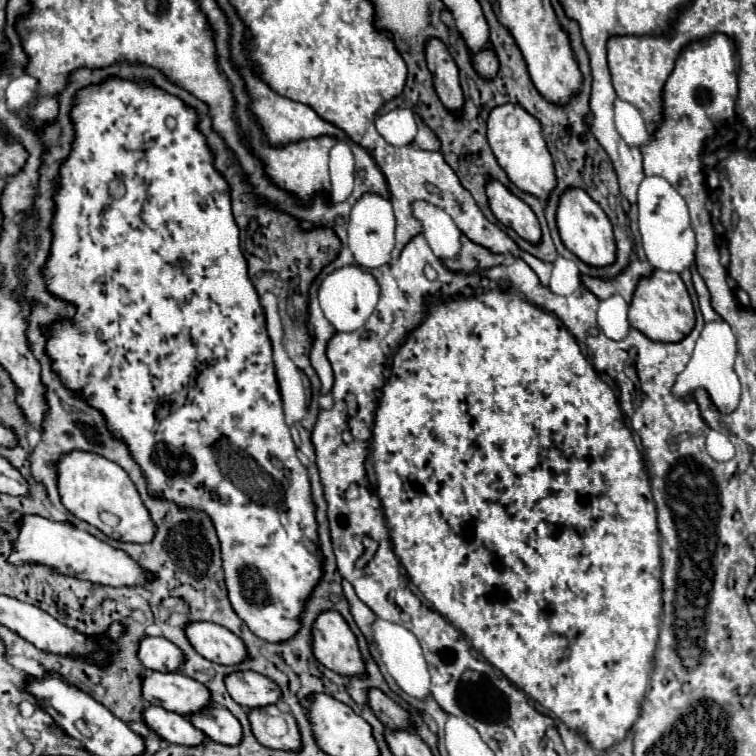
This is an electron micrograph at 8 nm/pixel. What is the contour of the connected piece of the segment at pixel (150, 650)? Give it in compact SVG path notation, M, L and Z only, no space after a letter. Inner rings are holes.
M146 637L140 643L138 657L142 665L150 671L174 673L184 665L184 653L164 637Z

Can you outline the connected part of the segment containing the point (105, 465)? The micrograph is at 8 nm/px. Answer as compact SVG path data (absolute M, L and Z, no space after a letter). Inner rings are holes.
M72 451L72 453L64 455L58 463L58 489L60 489L64 507L74 517L102 529L112 539L130 541L130 543L148 543L156 535L156 525L152 525L150 513L144 507L144 503L140 501L140 495L138 495L134 483L130 481L130 477L126 475L126 471L120 465L116 465L96 453ZM102 511L110 511L110 513L118 515L122 519L120 525L114 529L102 525L102 521L100 521Z

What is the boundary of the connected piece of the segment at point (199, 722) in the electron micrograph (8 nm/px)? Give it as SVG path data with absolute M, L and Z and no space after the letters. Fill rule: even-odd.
M208 707L192 715L190 721L196 729L204 731L216 743L238 745L242 741L242 725L228 709Z

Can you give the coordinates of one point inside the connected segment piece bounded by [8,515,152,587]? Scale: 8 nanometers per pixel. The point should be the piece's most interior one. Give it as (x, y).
(73, 552)

